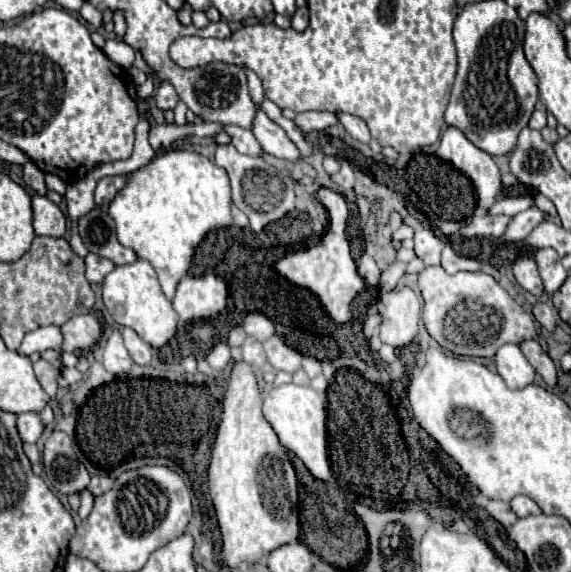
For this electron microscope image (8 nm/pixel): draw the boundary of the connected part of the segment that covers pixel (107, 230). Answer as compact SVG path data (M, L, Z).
M99 207L91 209L85 217L79 219L79 233L87 251L111 259L115 265L133 263L137 259L133 249L123 247L117 241L113 219Z

